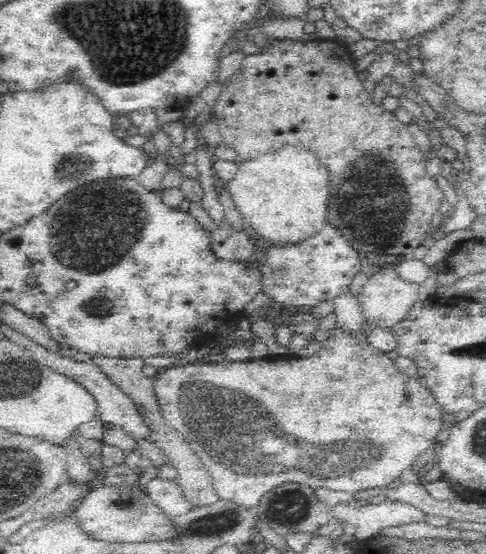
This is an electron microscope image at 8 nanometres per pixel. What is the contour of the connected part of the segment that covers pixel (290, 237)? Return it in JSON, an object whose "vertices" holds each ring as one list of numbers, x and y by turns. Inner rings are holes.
{"vertices":[[284,144,260,157,238,162,238,171,226,183,236,209,246,227,275,245,294,244,313,236,328,221,328,201,330,201,330,170,318,158,318,154,302,145]]}

